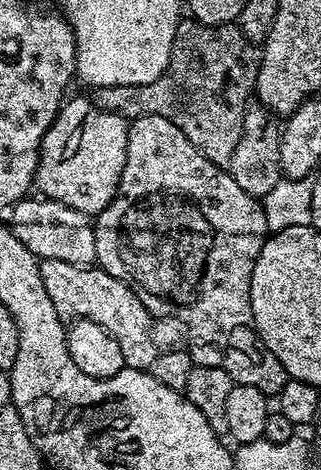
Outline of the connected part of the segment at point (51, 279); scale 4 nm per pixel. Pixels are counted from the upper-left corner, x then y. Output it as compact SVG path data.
M42 260L41 273L43 286L47 286L47 294L55 306L57 315L62 321L90 320L99 322L119 342L119 350L123 350L125 367L148 370L151 362L155 362L157 350L152 342L152 326L154 317L139 302L139 298L119 278L111 278L100 266L80 268L71 266L71 262L58 260Z

